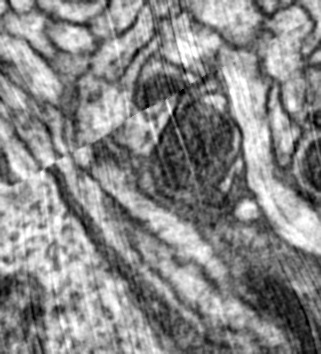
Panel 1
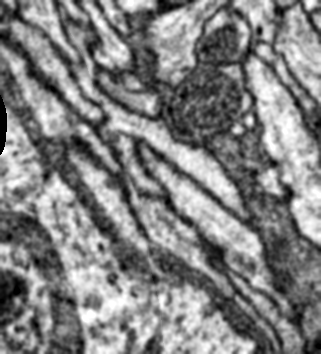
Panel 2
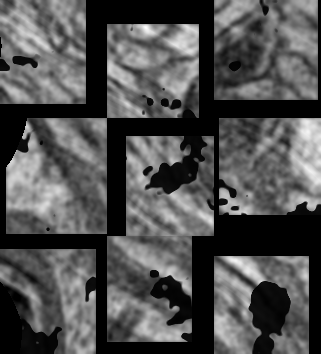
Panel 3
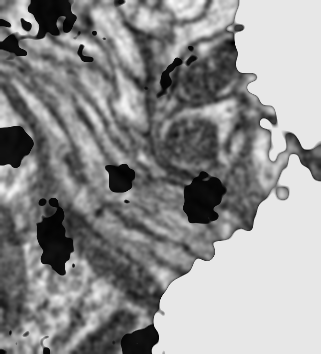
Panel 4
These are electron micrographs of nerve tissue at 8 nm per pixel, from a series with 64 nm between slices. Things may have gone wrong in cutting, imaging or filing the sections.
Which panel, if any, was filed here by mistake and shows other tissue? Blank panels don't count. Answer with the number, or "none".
none

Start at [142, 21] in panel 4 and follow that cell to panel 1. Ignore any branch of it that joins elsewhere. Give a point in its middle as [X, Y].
[71, 38]

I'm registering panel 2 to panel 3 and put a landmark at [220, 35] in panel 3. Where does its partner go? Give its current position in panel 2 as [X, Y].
[212, 16]

